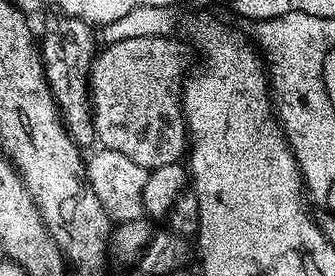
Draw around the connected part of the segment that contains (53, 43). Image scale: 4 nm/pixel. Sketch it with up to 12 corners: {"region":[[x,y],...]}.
{"region":[[49,17],[46,84],[78,146],[97,142],[89,69],[99,42],[78,18]]}

